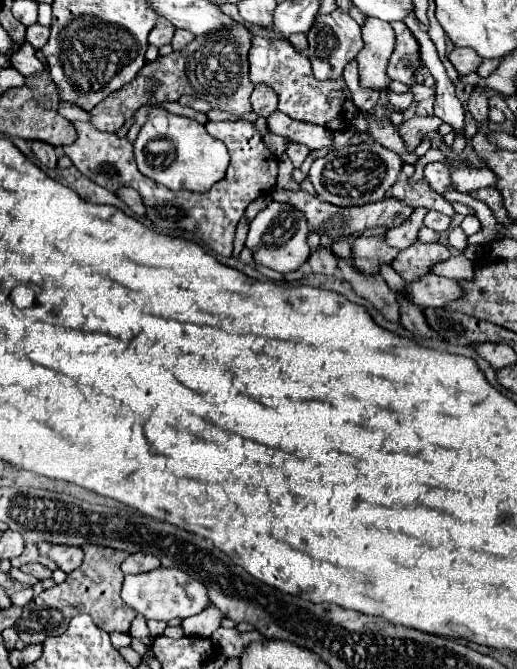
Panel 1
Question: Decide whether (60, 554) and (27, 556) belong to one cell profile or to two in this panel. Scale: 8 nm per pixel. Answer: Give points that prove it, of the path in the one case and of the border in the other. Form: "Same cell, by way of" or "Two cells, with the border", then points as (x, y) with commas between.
Two cells, with the border (37, 544), (39, 554), (46, 556), (47, 558), (50, 558), (52, 561), (54, 561), (54, 563), (56, 563), (57, 565), (57, 568)

